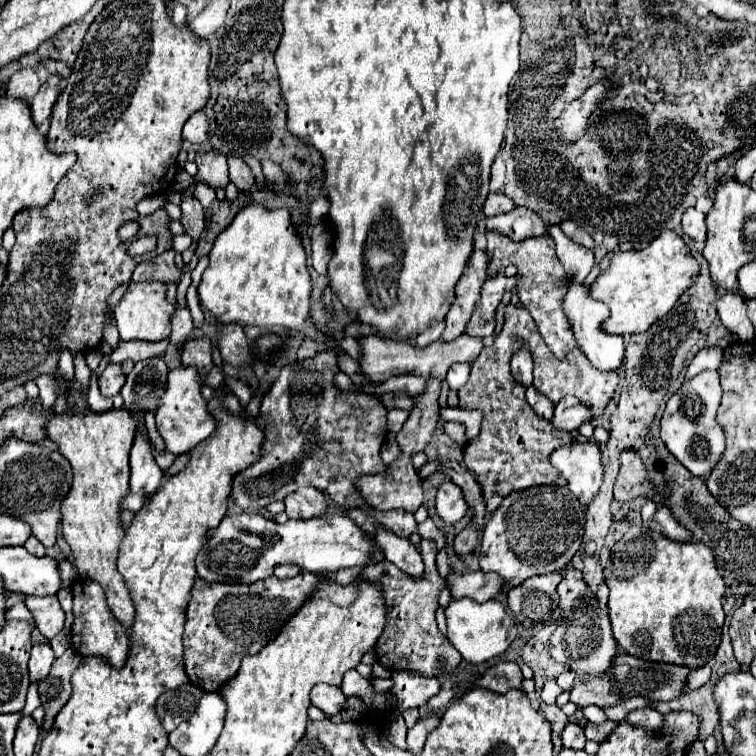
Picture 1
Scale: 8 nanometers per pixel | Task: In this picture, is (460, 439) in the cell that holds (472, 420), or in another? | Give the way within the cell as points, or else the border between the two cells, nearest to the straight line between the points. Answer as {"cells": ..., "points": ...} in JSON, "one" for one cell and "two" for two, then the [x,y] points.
{"cells":"two","points":[[445,422],[462,423],[465,426],[468,440]]}

